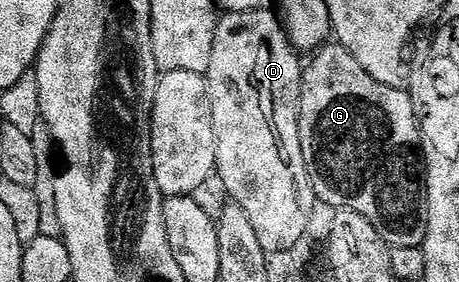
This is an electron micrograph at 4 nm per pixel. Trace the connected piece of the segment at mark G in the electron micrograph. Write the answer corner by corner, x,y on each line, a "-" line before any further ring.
326,43
310,57
313,58
310,59
309,63
307,61
307,64
302,68
301,110
298,123
303,155
306,157
306,165
309,168
315,191
317,192
317,200
324,202
326,206
332,207
337,211
350,209
359,215
363,215
381,232
382,239
393,249
398,249
399,247
422,248
425,244
427,223
429,222
425,199
427,173
423,168
421,154
421,126
417,116
417,107
413,103
412,96
405,89
387,87
383,83
371,79
371,75
367,75
367,71
355,59
355,55
351,55
351,51
347,51
347,47
343,47
339,43

